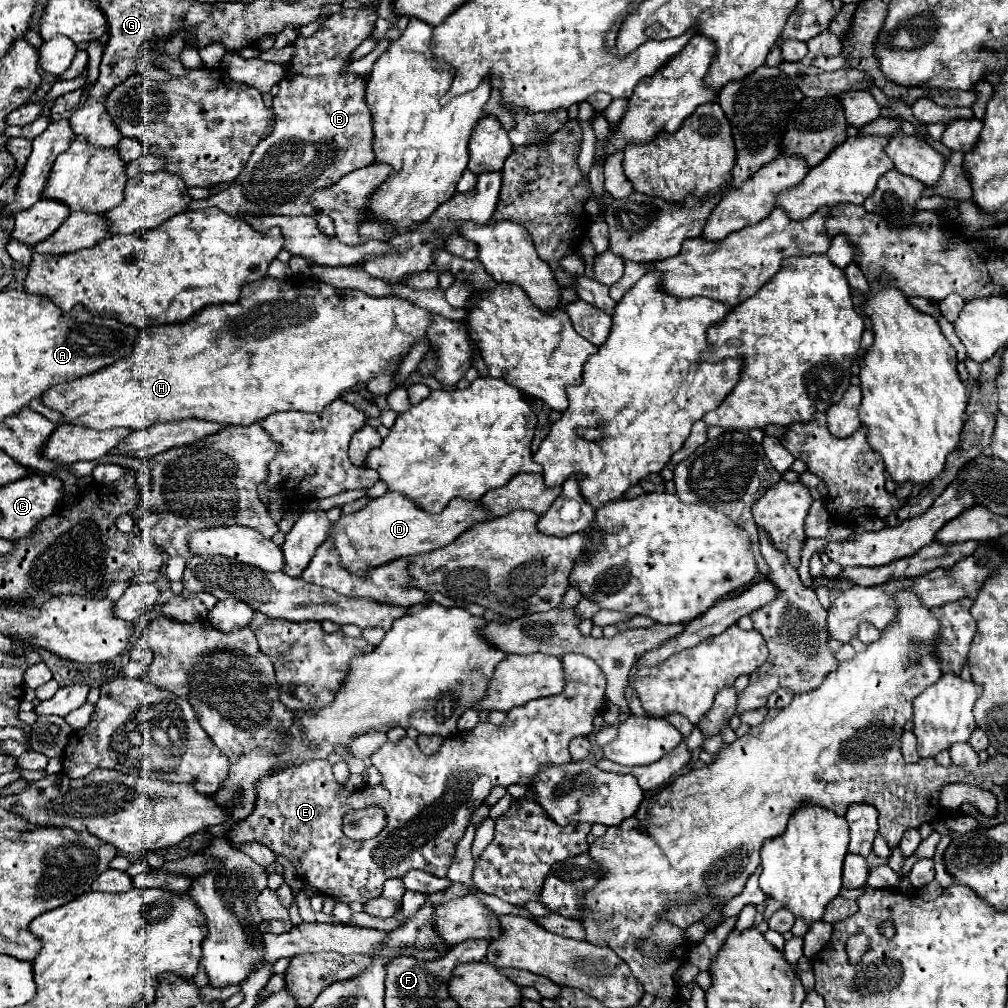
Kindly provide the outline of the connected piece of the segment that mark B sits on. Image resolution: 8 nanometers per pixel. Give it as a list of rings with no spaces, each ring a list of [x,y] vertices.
[[[342,9],[330,15],[308,39],[296,39],[296,53],[274,97],[276,125],[270,135],[254,147],[238,179],[226,189],[204,201],[192,201],[190,209],[218,207],[236,217],[274,215],[316,215],[310,195],[316,189],[338,183],[350,171],[374,161],[372,153],[372,115],[364,103],[366,77],[344,73],[348,55],[356,45],[370,37],[374,9]]]

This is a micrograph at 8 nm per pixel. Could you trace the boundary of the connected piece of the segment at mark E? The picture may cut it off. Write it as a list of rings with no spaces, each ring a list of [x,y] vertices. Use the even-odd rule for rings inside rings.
[[[566,655],[562,659],[568,675],[566,689],[560,695],[542,697],[536,701],[530,701],[522,707],[514,707],[508,711],[506,723],[492,725],[488,721],[478,723],[472,731],[458,733],[450,739],[444,739],[442,747],[434,755],[422,755],[416,741],[402,737],[400,741],[392,743],[386,741],[374,755],[370,755],[372,765],[382,773],[382,783],[370,787],[364,785],[362,789],[356,789],[352,795],[342,793],[340,785],[334,783],[330,763],[326,759],[320,761],[306,761],[298,767],[286,767],[280,771],[272,771],[258,779],[256,785],[256,807],[250,813],[250,817],[230,831],[228,839],[234,843],[248,843],[258,841],[270,847],[274,853],[282,853],[288,857],[296,869],[298,877],[308,881],[318,889],[320,895],[334,897],[344,903],[366,903],[374,897],[380,897],[382,885],[386,879],[402,877],[410,869],[428,871],[436,877],[446,877],[446,871],[450,867],[450,857],[454,853],[454,845],[462,839],[466,825],[474,813],[474,809],[490,795],[490,789],[494,785],[530,785],[534,781],[536,771],[544,765],[562,765],[570,763],[570,751],[568,743],[572,737],[578,735],[590,735],[592,733],[592,719],[594,715],[604,707],[604,687],[606,677],[600,671],[600,667],[584,657],[584,655]],[[370,805],[382,807],[386,813],[386,827],[368,841],[354,841],[344,835],[342,831],[342,819],[346,813],[356,809],[366,809]]]

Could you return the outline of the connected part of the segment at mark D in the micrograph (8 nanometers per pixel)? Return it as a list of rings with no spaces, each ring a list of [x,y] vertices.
[[[388,491],[386,495],[372,499],[364,509],[354,515],[340,517],[330,537],[340,553],[340,563],[348,571],[356,575],[364,575],[370,567],[378,567],[388,563],[390,559],[398,557],[412,557],[420,553],[428,553],[440,547],[450,545],[458,539],[466,529],[482,523],[490,517],[480,501],[466,501],[466,499],[452,499],[442,513],[428,513],[422,511],[418,505],[410,503],[410,499],[398,491]]]

